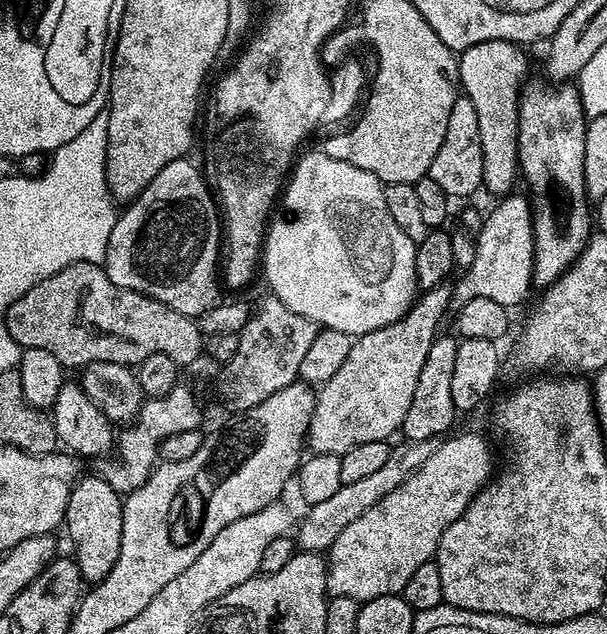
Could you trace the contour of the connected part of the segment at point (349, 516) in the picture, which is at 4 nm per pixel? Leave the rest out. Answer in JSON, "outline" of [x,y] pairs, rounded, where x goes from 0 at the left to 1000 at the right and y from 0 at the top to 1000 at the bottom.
{"outline":[[[664,694],[659,699],[643,708],[638,730],[629,733],[623,744],[613,746],[593,759],[563,763],[558,773],[552,773],[547,785],[539,785],[524,795],[507,797],[509,809],[498,820],[494,815],[486,833],[486,856],[494,869],[534,872],[540,868],[552,855],[552,849],[558,849],[558,842],[565,842],[570,830],[585,823],[591,812],[601,811],[611,798],[628,790],[638,779],[644,779],[644,774],[662,765],[675,748],[687,744],[690,735],[710,719],[717,705],[715,699],[707,694]]]}

